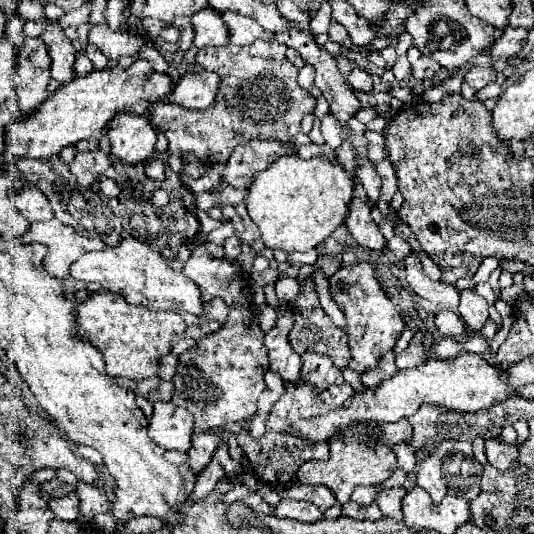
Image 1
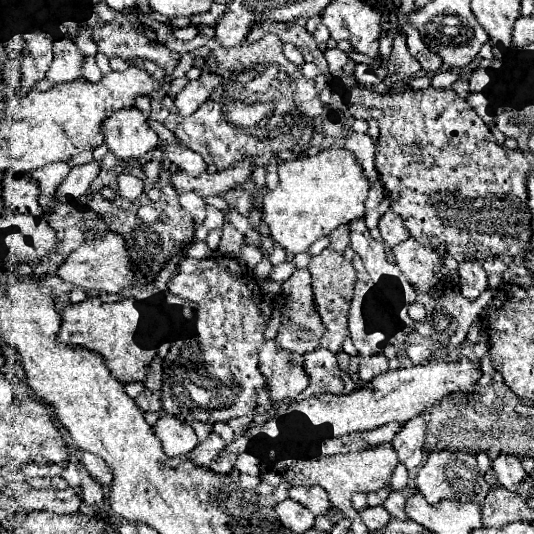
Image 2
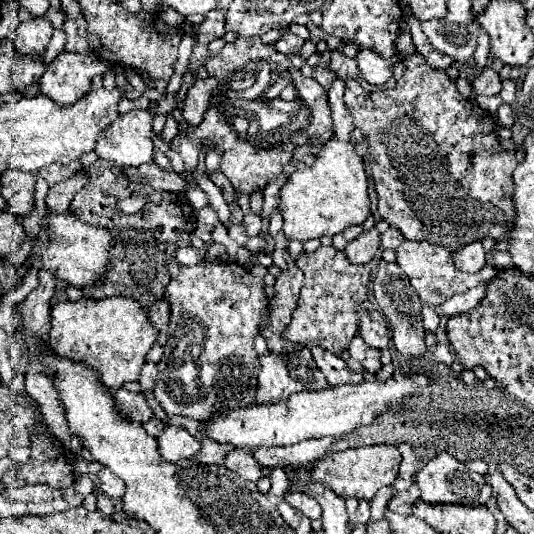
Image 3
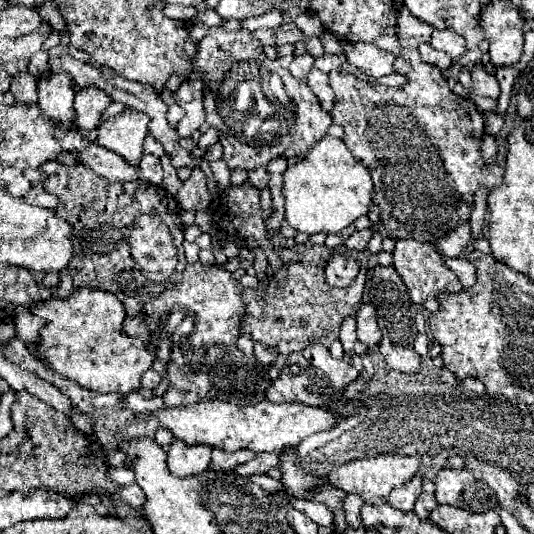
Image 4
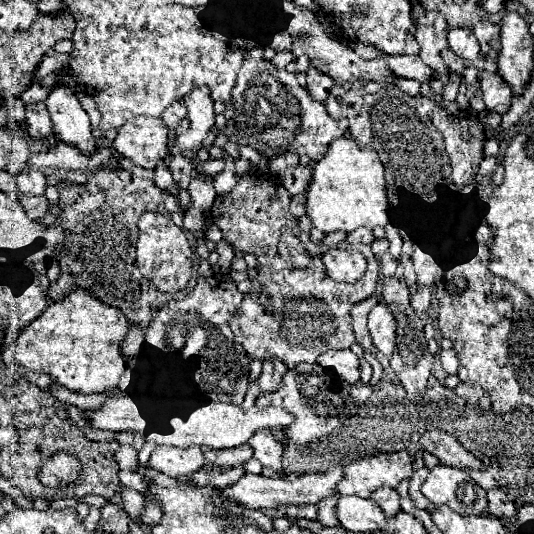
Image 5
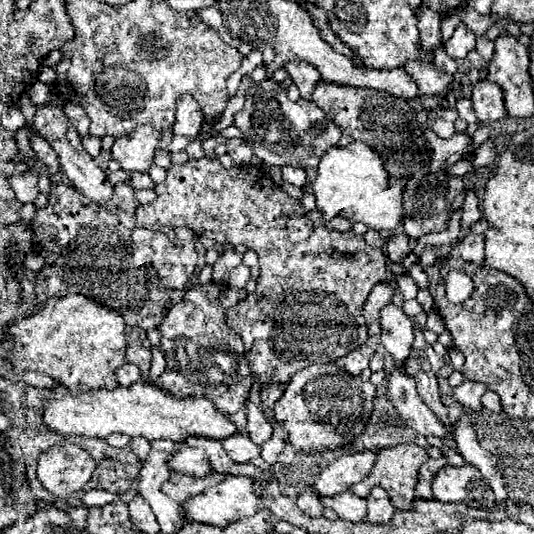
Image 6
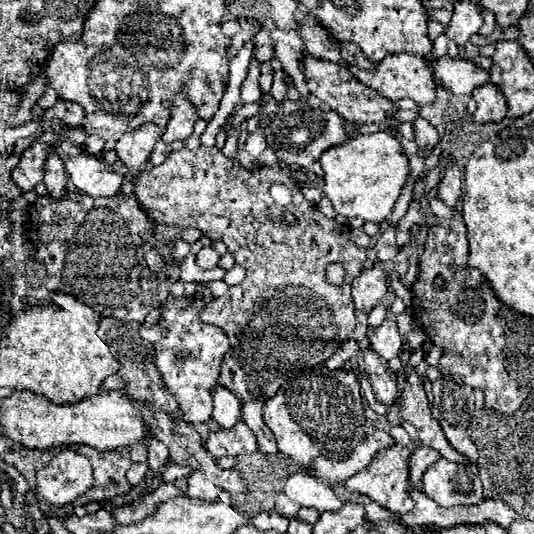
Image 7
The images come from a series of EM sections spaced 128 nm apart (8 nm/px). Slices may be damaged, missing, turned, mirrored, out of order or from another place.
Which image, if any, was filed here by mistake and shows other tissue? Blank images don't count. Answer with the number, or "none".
none

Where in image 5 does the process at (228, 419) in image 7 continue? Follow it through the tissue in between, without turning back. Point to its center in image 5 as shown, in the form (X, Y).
(269, 452)

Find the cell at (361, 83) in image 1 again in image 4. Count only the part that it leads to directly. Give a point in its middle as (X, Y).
(374, 62)

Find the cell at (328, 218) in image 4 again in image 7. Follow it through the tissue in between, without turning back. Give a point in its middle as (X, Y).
(364, 178)

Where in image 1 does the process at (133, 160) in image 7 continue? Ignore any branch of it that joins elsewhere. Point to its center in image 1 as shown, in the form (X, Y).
(132, 138)

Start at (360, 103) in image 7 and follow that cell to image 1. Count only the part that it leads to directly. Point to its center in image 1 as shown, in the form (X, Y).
(464, 208)

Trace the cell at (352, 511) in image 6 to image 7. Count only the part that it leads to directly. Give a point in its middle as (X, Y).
(300, 486)

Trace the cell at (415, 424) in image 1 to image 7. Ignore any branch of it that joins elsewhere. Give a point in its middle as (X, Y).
(334, 525)

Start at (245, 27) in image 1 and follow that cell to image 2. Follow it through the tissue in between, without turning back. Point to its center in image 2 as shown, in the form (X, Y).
(289, 33)

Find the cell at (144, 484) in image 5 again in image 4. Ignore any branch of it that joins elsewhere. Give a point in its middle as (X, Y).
(122, 475)

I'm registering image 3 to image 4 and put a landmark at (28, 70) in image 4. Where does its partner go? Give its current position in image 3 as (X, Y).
(39, 73)

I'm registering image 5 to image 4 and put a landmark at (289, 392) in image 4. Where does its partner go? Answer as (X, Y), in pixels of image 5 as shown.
(278, 389)

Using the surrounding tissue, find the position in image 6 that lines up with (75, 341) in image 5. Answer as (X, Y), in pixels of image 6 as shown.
(83, 338)

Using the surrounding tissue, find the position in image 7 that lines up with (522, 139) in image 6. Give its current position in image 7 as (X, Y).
(507, 134)

